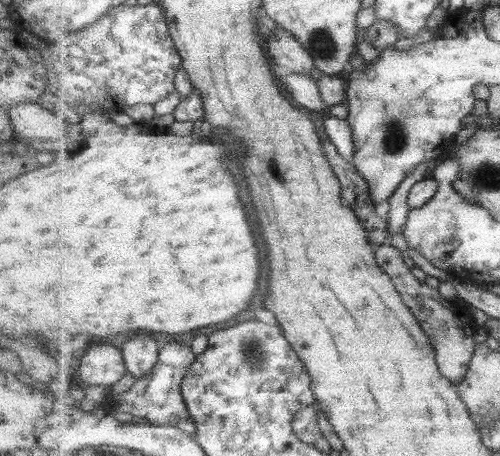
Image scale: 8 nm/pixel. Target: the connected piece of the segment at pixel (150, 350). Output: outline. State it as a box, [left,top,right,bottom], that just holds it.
[121,334,160,381]

